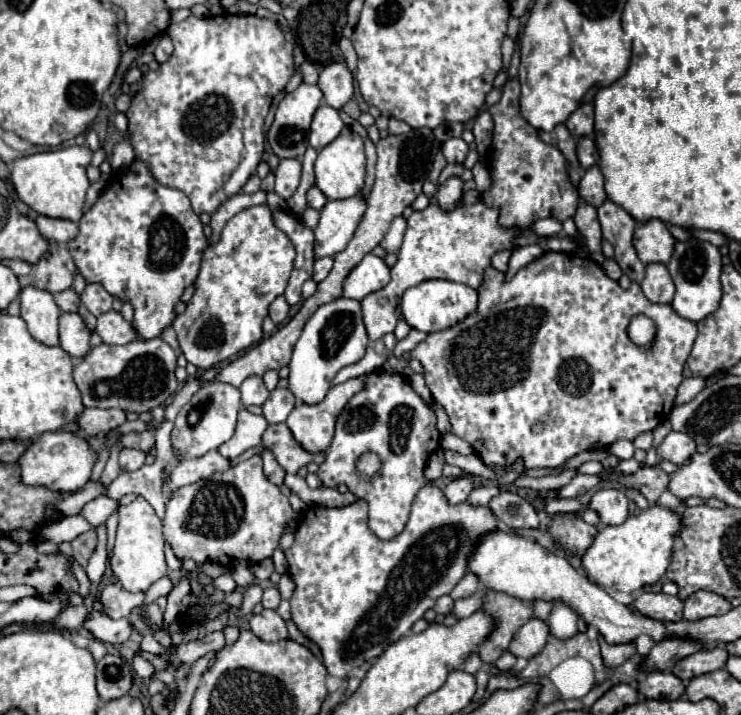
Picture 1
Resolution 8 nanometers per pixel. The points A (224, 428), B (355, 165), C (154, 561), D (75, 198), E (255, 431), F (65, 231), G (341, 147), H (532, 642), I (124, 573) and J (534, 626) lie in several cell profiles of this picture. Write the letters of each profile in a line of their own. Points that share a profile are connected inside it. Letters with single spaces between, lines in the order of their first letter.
A
B G
C I
D
E
F
H J

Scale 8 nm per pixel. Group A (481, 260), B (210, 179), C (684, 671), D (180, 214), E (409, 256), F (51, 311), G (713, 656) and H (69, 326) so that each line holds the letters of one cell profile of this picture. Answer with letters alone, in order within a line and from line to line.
A E
B
C G
D
F
H

